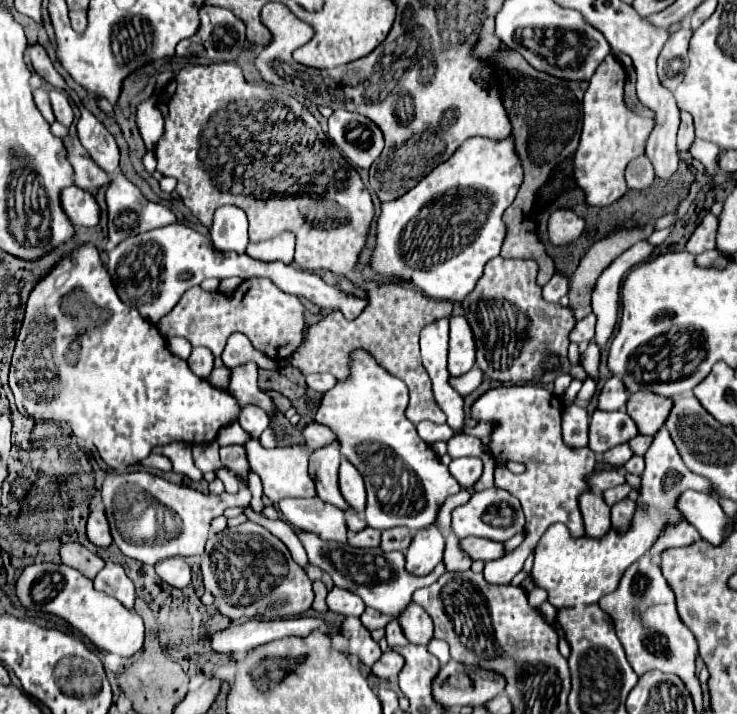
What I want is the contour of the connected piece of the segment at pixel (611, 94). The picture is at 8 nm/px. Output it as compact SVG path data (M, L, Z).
M608 56L596 68L588 82L588 90L582 100L582 134L574 156L574 180L584 192L588 206L608 206L622 198L626 192L624 168L630 160L644 152L644 140L648 138L654 120L636 116L624 104L624 68L614 58Z

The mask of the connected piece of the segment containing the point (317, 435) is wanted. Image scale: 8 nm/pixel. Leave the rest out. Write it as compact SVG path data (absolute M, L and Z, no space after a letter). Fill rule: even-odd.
M318 422L306 424L302 430L302 436L304 436L304 444L312 446L312 448L318 448L318 446L324 446L324 444L336 440L336 434L332 434L326 426L322 426Z

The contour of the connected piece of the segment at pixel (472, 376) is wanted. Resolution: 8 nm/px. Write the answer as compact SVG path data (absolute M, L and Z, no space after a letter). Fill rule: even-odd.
M472 368L470 372L466 372L466 374L462 374L462 376L450 376L448 382L452 384L454 390L458 390L462 396L466 396L466 394L470 394L472 390L476 390L478 384L482 382L482 370Z

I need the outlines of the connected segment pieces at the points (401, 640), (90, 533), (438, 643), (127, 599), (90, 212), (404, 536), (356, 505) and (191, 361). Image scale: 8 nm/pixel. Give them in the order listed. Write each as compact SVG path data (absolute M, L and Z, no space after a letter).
M392 620L392 622L388 622L386 624L386 640L388 640L388 644L408 644L408 640L404 638L404 632L402 632L402 628L400 628L400 622L396 622L396 620Z
M94 510L88 516L86 536L98 548L108 548L112 544L112 536L110 536L110 530L108 530L108 520L104 516L104 510Z
M432 640L430 644L428 644L428 650L440 660L440 664L446 664L448 660L450 660L450 656L448 656L448 644L446 642L442 642L442 640Z
M106 562L106 566L94 578L94 588L118 598L126 608L132 608L134 604L134 584L126 576L124 568L116 562Z
M68 186L60 194L60 204L72 224L78 226L96 226L100 220L100 210L94 196L78 186Z
M392 528L392 530L384 530L382 532L382 542L380 542L380 548L382 550L400 550L400 552L406 552L410 542L412 542L414 534L412 530L404 530L404 528Z
M342 458L342 462L340 462L338 484L340 484L340 492L342 492L344 500L348 502L348 506L352 510L356 510L358 514L362 514L364 512L364 506L366 506L364 482L360 478L360 472L346 458Z
M192 348L190 352L190 358L188 358L188 366L190 370L200 376L200 378L208 378L208 374L212 372L212 366L214 366L214 356L208 348Z

